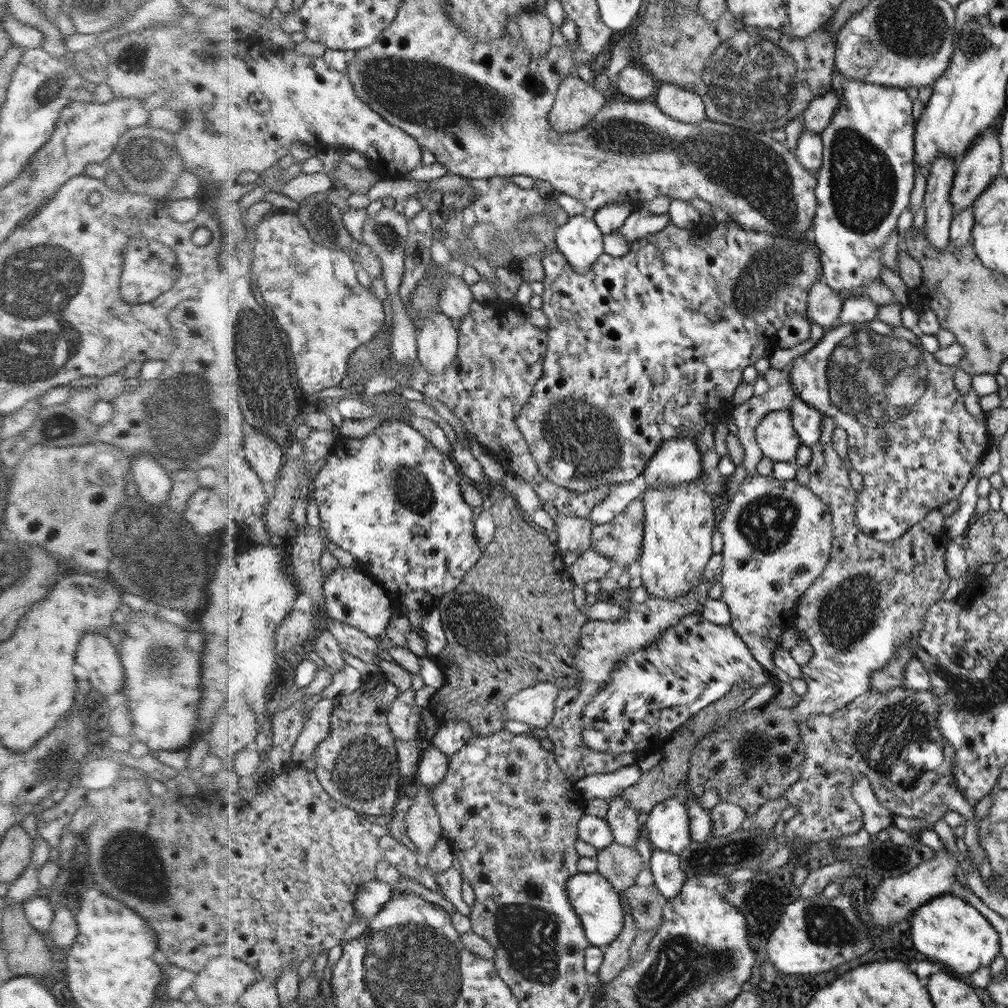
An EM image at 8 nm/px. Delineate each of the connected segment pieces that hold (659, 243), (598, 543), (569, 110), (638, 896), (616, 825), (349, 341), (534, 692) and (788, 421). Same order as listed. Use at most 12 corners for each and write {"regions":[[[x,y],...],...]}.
{"regions":[[[668,223],[580,274],[516,417],[538,472],[632,482],[807,317],[819,250]],[[636,498],[595,525],[591,547],[620,568],[643,552],[645,511]],[[577,74],[562,79],[550,112],[551,128],[584,128],[609,93]],[[654,886],[620,894],[638,934],[659,929],[668,900]],[[624,797],[606,815],[613,840],[637,846],[643,820]],[[296,211],[257,226],[253,271],[292,380],[345,385],[382,330],[350,253]],[[539,682],[504,704],[509,720],[545,728],[559,687]],[[788,409],[766,414],[754,437],[763,456],[794,463],[802,444]]]}

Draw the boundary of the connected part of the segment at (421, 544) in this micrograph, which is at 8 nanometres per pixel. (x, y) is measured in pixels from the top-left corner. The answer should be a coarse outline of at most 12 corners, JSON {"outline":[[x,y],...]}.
{"outline":[[404,419],[319,466],[327,538],[424,616],[483,556]]}

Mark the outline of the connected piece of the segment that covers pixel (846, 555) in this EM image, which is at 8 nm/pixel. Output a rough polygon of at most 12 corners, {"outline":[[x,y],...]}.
{"outline":[[823,416],[806,485],[834,511],[794,626],[796,724],[868,691],[952,588],[940,508],[900,539],[856,522]]}

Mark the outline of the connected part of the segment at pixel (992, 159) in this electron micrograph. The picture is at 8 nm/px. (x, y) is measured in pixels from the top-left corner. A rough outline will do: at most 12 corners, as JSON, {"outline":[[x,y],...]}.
{"outline":[[998,124],[958,156],[954,216],[1001,173]]}

